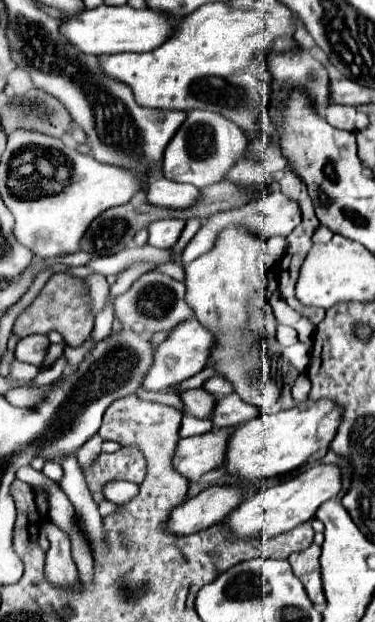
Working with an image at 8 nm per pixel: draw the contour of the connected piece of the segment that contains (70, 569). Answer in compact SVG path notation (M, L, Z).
M45 524L43 532L47 534L51 548L47 550L45 560L45 576L55 586L71 586L77 584L79 574L77 566L71 558L71 538L55 524Z

